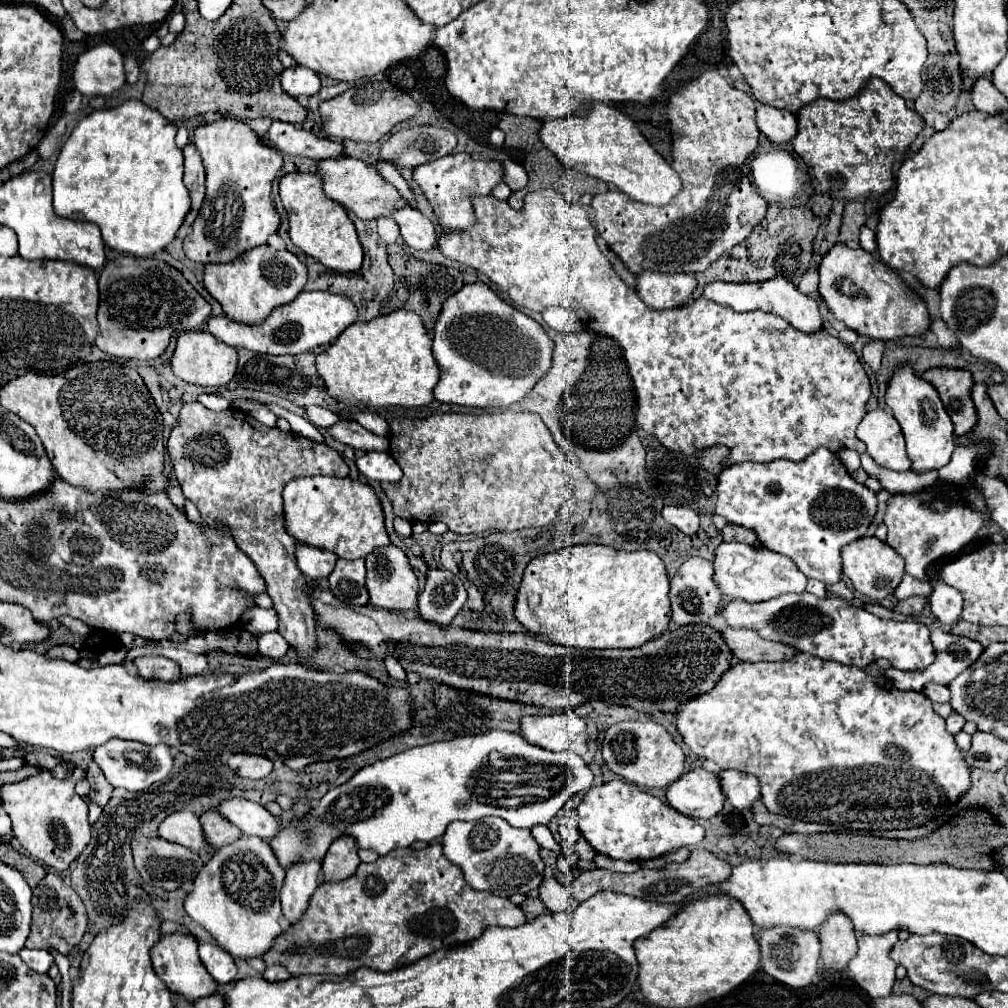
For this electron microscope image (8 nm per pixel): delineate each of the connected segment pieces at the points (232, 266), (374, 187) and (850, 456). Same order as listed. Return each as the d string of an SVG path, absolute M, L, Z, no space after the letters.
M269 244L243 252L239 258L235 258L235 262L209 262L203 274L203 284L207 292L223 306L223 312L233 320L247 324L259 324L269 316L273 308L291 302L303 290L305 282L305 264L289 250L275 250Z
M343 156L343 158L331 158L331 160L319 160L317 162L317 174L323 180L323 192L327 198L339 202L347 210L355 212L363 220L389 216L395 208L407 204L405 198L399 196L397 188L383 180L383 176L375 170L373 164L365 164L363 160Z
M841 450L839 458L843 460L843 464L847 466L849 472L855 472L861 466L859 464L859 452L855 452L855 450Z

